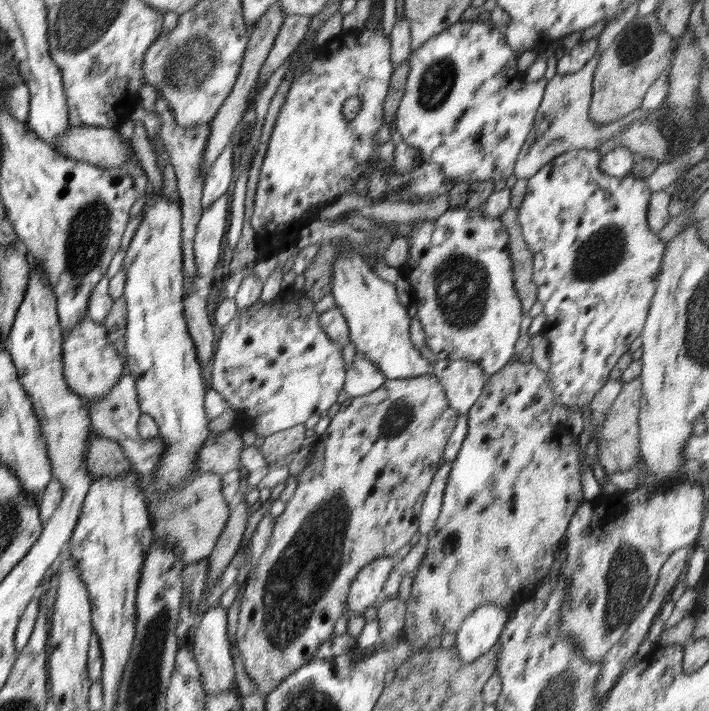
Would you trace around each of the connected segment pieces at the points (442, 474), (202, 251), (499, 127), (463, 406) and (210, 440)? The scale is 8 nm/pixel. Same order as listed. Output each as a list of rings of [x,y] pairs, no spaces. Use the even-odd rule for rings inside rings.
[[[443,461],[426,491],[419,516],[417,537],[428,535],[438,518],[451,468],[452,464],[450,461]]]
[[[226,192],[210,208],[203,211],[193,238],[193,255],[197,276],[211,275],[220,260],[222,240],[229,226],[230,207]]]
[[[485,18],[476,21],[460,20],[455,22],[450,28],[444,30],[444,32],[427,40],[420,48],[411,52],[410,70],[407,76],[405,91],[395,114],[396,128],[400,132],[400,136],[402,136],[402,140],[408,146],[413,146],[420,150],[422,162],[439,164],[446,179],[457,178],[458,182],[492,180],[495,183],[512,176],[520,149],[528,133],[532,130],[535,114],[541,103],[548,81],[546,77],[536,79],[536,82],[525,81],[524,75],[517,70],[517,60],[516,51],[507,45],[505,34],[502,32],[500,26],[489,20],[487,21]]]
[[[472,359],[440,360],[432,374],[440,381],[450,408],[458,416],[469,413],[488,379],[483,366]]]
[[[234,427],[217,435],[210,434],[198,451],[196,468],[198,471],[220,476],[239,469],[242,447],[243,440]]]

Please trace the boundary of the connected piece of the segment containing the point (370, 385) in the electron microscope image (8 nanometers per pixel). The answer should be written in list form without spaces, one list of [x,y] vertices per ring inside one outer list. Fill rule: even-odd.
[[[356,353],[350,368],[347,368],[343,389],[350,398],[360,397],[377,389],[386,379],[377,364]]]

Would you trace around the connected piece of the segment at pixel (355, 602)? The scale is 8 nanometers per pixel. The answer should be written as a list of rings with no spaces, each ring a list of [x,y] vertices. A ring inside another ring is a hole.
[[[383,556],[359,570],[348,591],[347,614],[363,616],[369,606],[373,607],[395,563],[395,557]]]

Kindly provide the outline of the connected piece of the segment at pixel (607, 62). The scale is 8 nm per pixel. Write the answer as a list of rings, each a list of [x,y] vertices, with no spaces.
[[[657,14],[637,15],[614,38],[612,44],[602,52],[598,67],[593,76],[593,91],[589,106],[589,117],[596,124],[616,124],[621,122],[623,116],[640,108],[646,91],[650,85],[662,74],[668,71],[676,49],[676,40],[670,36],[661,26]]]

